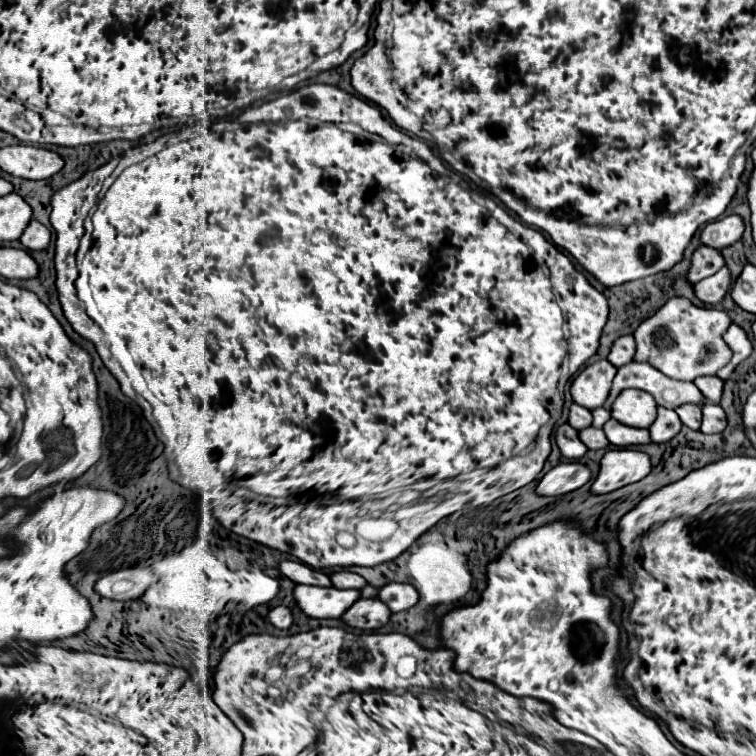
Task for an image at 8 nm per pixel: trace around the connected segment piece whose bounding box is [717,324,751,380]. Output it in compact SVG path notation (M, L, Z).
M731 324L725 334L723 334L723 340L727 342L727 346L731 348L733 356L731 356L731 362L727 362L727 366L723 366L723 370L719 370L719 378L721 380L727 380L731 376L731 372L751 354L751 340L747 338L745 330L739 328L737 324Z

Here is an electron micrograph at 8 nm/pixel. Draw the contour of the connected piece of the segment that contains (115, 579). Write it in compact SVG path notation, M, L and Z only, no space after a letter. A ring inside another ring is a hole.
M125 568L113 572L113 576L103 576L95 584L95 590L103 598L111 600L135 600L139 598L157 576L151 572L151 568Z

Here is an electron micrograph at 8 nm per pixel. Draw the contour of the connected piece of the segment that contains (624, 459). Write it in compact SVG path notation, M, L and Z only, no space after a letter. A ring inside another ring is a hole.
M609 450L605 452L599 468L599 476L591 486L593 494L607 494L627 484L639 482L651 472L647 454L639 450Z

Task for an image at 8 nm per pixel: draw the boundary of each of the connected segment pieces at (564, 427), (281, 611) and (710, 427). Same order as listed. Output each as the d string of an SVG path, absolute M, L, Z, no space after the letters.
M561 424L555 428L555 442L557 442L561 454L571 460L579 460L587 452L587 446L579 440L577 430L571 428L569 424Z
M277 606L269 612L269 622L277 628L277 630L289 630L291 624L293 624L293 618L291 618L291 610L285 608L285 606Z
M705 404L699 432L703 432L703 434L719 434L719 432L725 430L725 426L727 426L727 418L725 418L723 408L719 404Z

